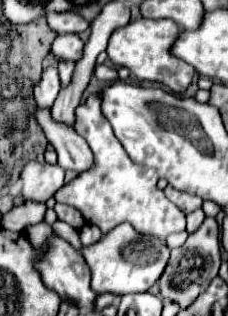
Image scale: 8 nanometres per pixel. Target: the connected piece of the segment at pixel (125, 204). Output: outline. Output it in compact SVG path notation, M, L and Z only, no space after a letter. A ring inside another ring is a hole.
M89 96L83 104L77 106L75 114L75 132L87 140L97 164L89 172L83 172L73 182L65 184L55 194L55 200L77 208L85 222L99 226L103 234L121 222L129 222L133 228L137 228L137 232L151 234L161 240L173 232L183 232L185 214L157 188L157 172L153 172L153 168L145 168L129 160L121 142L115 138L111 124L101 114L99 98Z

